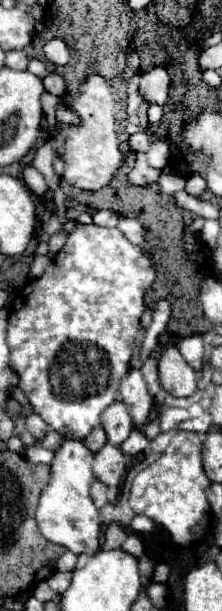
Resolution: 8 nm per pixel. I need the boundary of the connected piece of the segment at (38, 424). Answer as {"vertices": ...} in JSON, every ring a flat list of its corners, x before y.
{"vertices":[[29,412,29,414,25,414,25,428,27,428,35,438,43,438,49,426,47,426,35,412]]}

